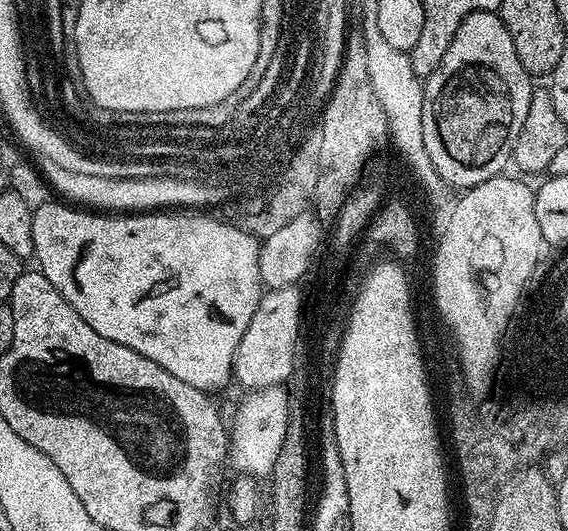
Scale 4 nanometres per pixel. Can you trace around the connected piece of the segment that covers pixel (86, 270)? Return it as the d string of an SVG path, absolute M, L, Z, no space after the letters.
M64 202L45 203L33 212L33 232L35 233L36 266L42 275L63 293L63 297L107 341L119 341L119 345L127 345L127 349L135 349L135 353L143 353L155 365L167 369L179 381L187 381L187 385L195 385L195 389L206 393L214 393L220 387L225 387L233 379L233 358L239 349L239 341L243 341L243 333L247 333L247 325L251 325L251 317L255 317L255 309L259 305L263 294L263 284L259 271L259 255L261 243L255 235L251 235L238 226L236 222L224 223L221 219L212 219L209 213L178 213L171 217L150 217L134 219L118 219L99 217L92 211L79 213L72 206Z

